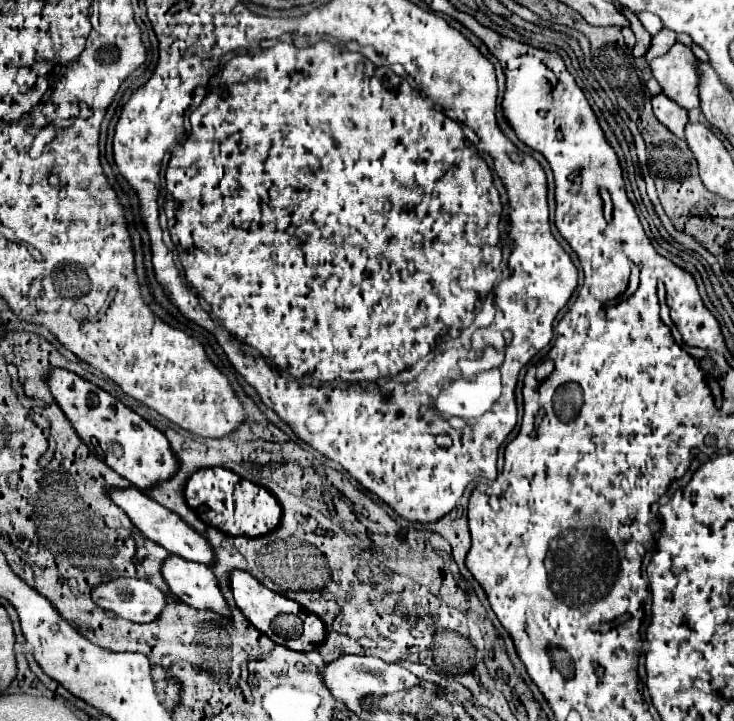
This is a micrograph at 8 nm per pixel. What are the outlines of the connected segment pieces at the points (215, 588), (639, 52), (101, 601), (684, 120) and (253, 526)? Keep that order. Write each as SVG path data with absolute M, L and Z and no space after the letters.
M170 555L164 561L162 577L166 579L170 591L178 595L182 603L194 609L210 609L226 619L232 617L220 583L210 567L180 559L178 555Z
M622 9L622 13L624 13L624 15L628 15L630 29L632 29L632 31L634 31L634 35L636 35L636 47L632 49L632 55L634 55L634 57L642 57L642 55L648 51L652 37L650 37L650 33L640 25L640 21L638 21L630 11Z
M118 577L98 585L92 591L92 599L96 605L132 623L150 623L158 619L166 605L166 595L160 589L146 579L130 577Z
M666 95L652 97L652 107L654 107L656 119L664 127L668 127L668 131L672 131L672 135L676 135L678 139L684 139L684 127L688 125L688 111L678 107Z
M214 467L214 469L200 469L196 471L186 483L186 501L190 509L208 525L236 537L260 537L274 531L280 525L282 507L278 499L252 481L238 477L234 471Z

